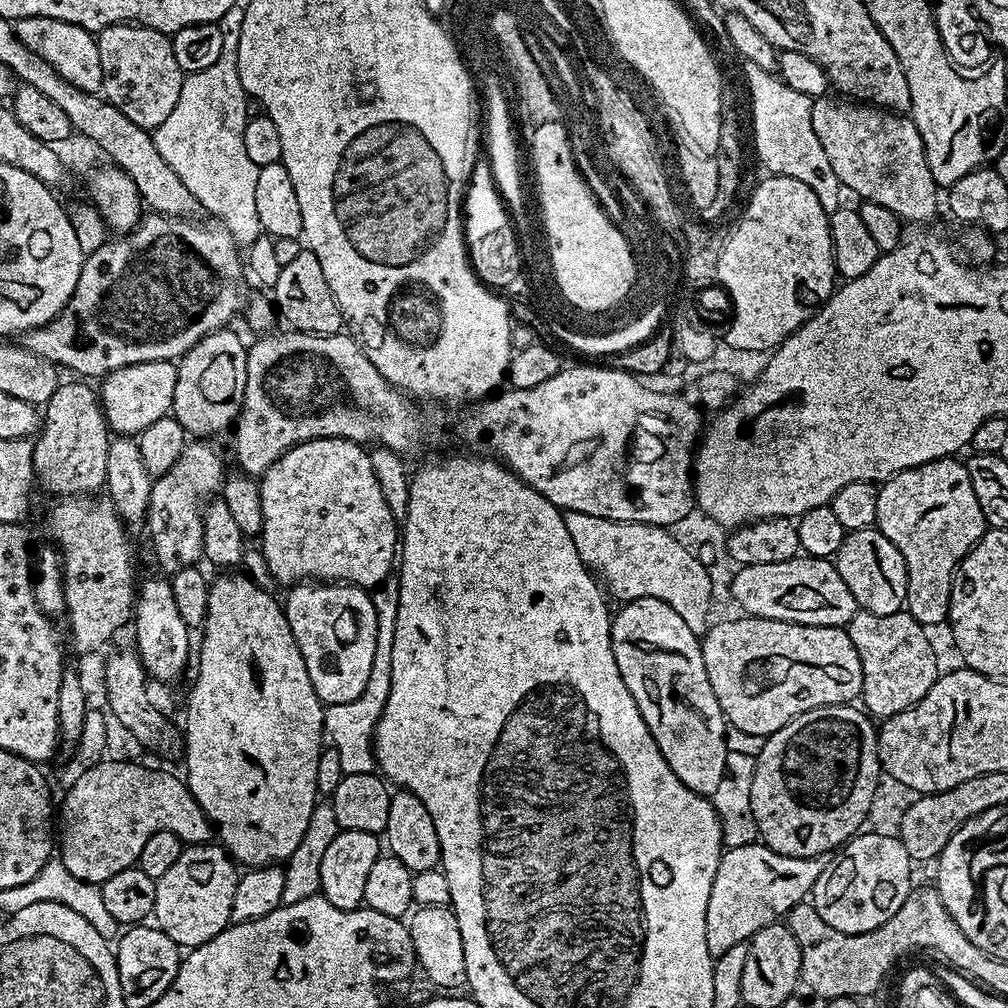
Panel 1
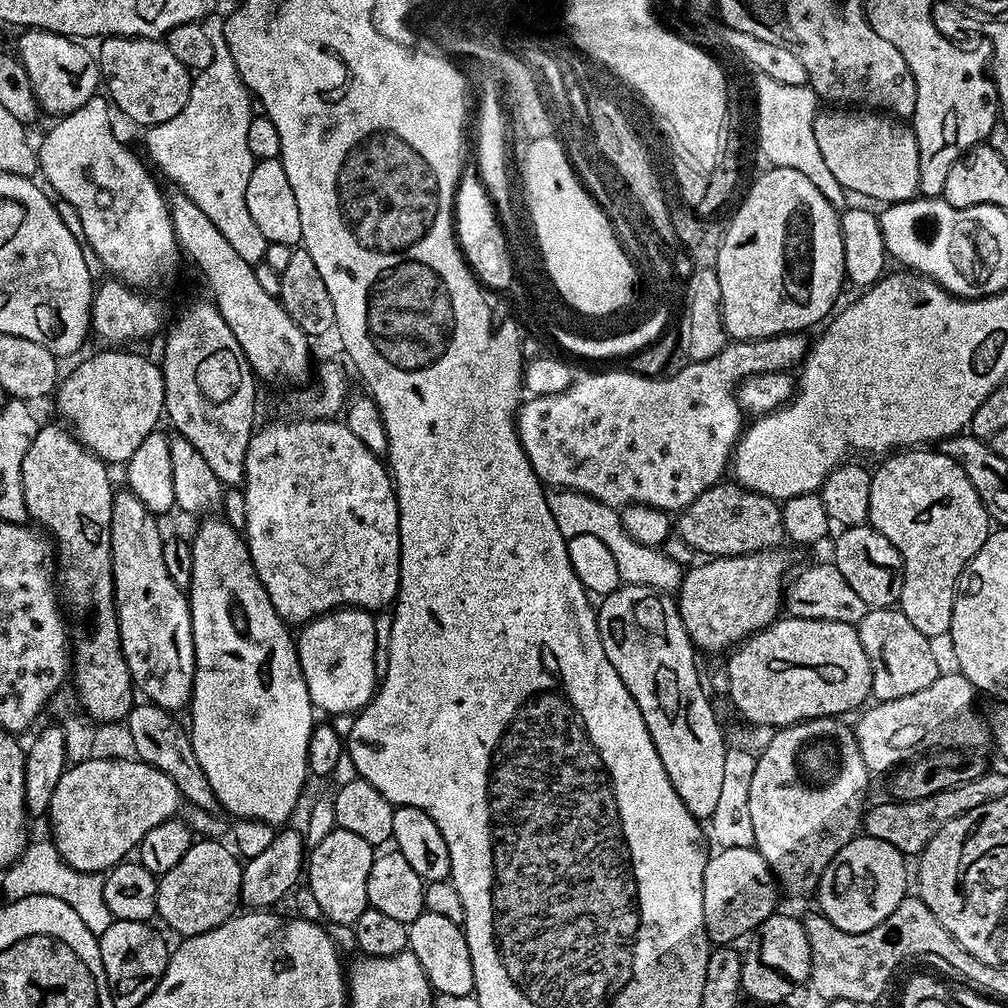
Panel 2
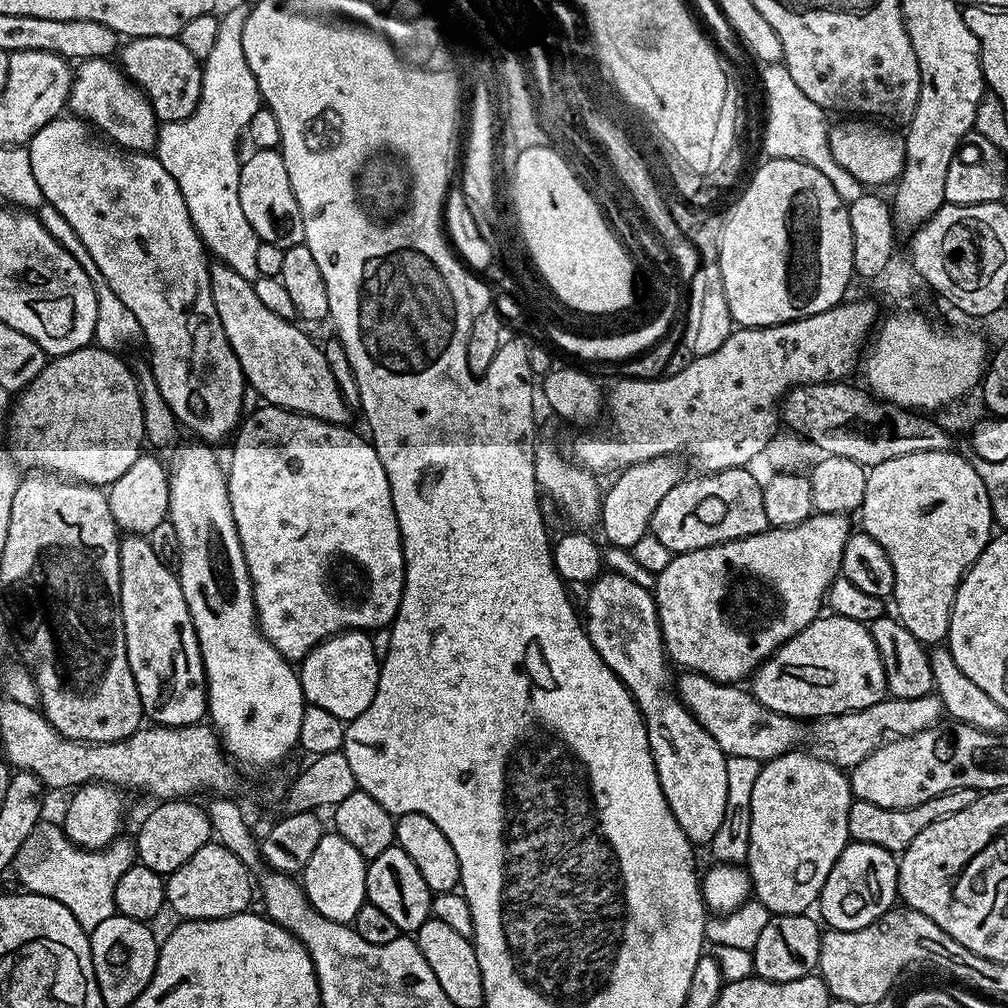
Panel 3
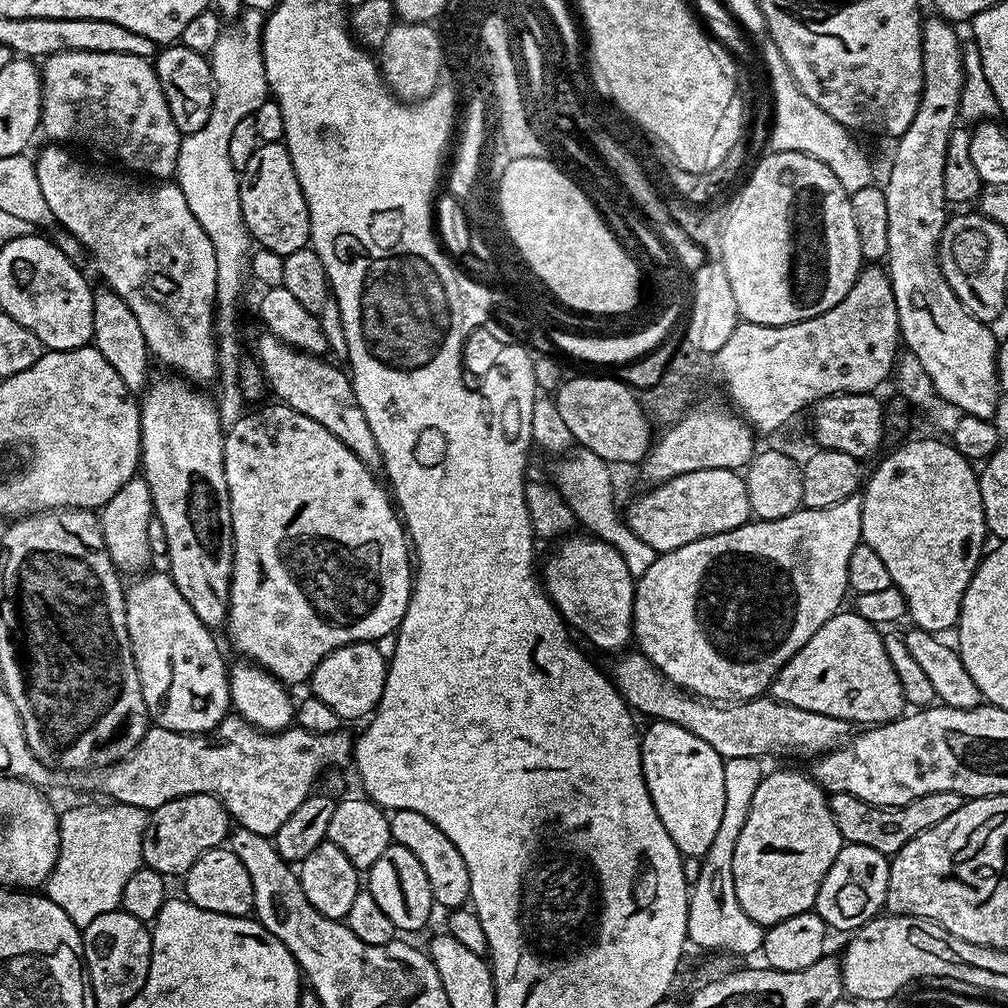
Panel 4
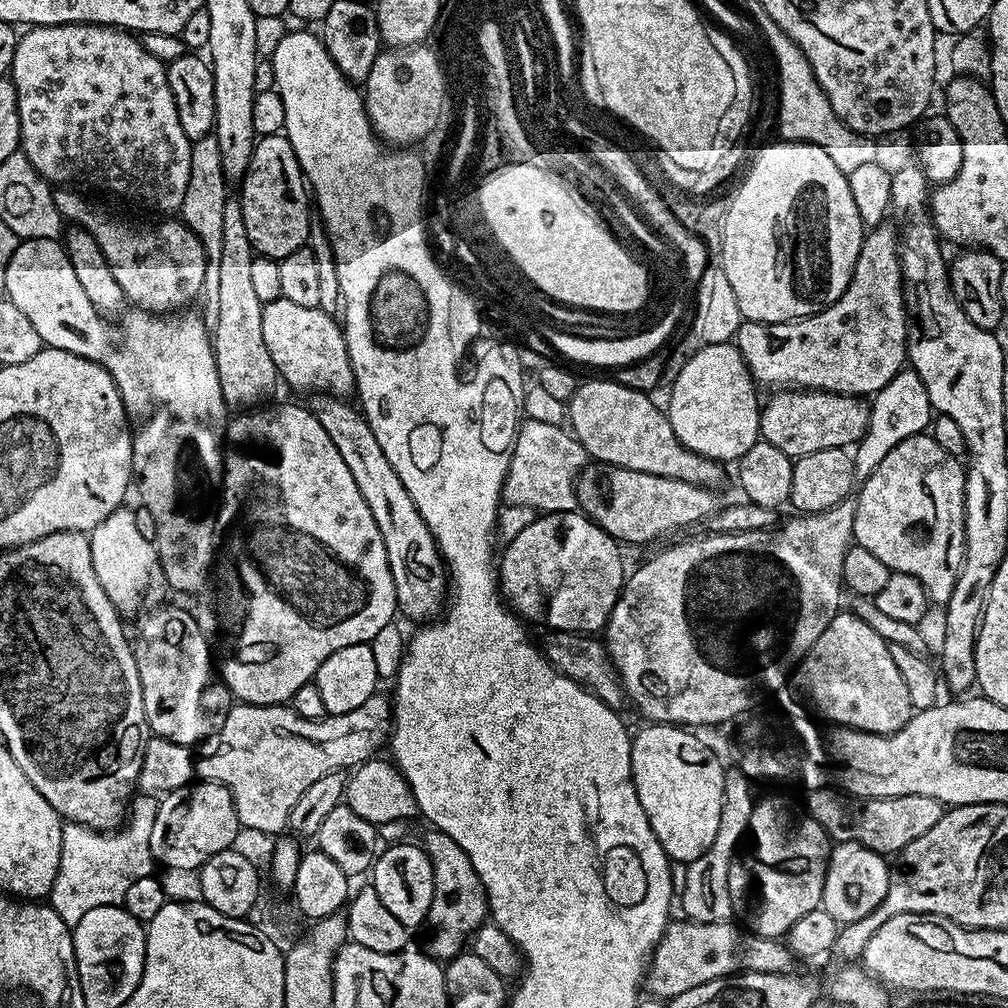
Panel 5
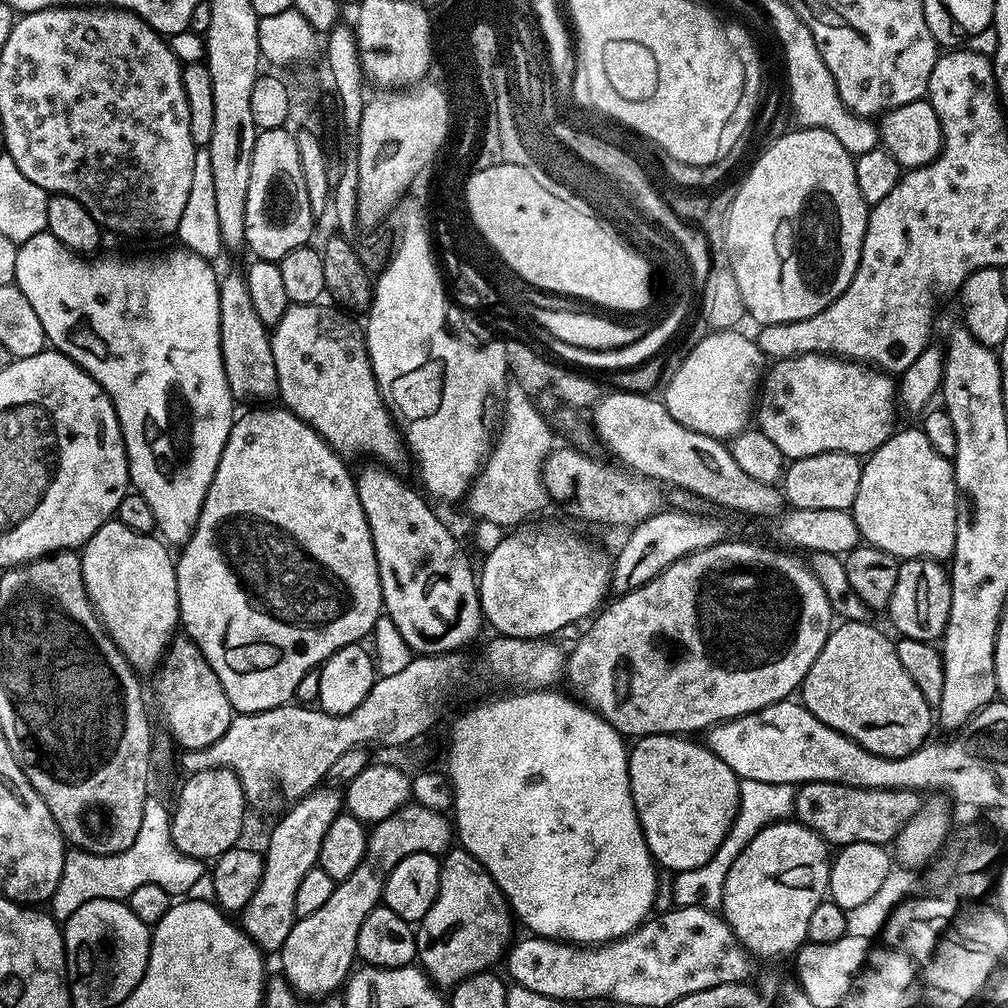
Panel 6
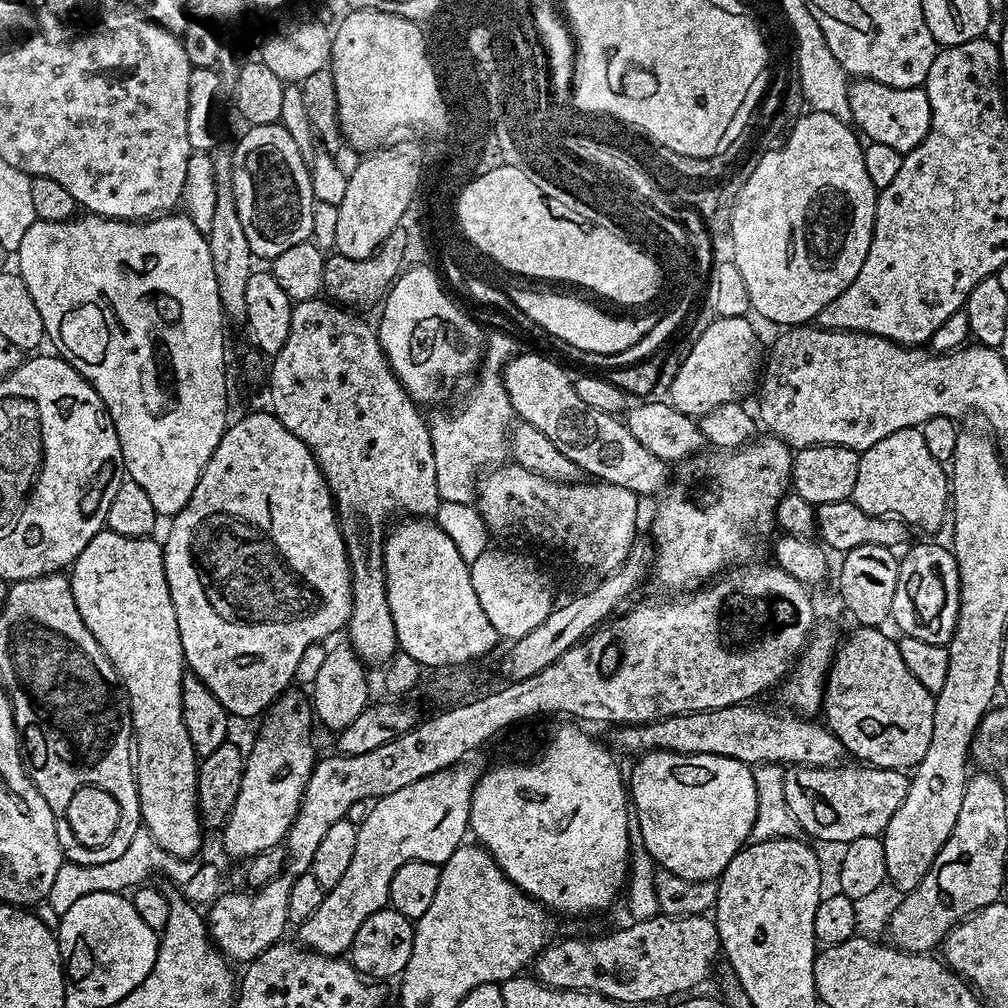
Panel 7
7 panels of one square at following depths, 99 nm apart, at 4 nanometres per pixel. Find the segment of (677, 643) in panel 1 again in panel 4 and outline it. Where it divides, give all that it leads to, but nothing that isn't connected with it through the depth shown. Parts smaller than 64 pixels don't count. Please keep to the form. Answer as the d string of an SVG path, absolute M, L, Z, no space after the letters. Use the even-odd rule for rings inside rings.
M580 534L584 536L576 536L573 540L571 538L564 538L559 541L560 549L557 552L552 552L548 556L548 561L543 561L542 564L542 583L545 592L548 593L548 597L554 602L554 606L558 609L561 616L564 618L565 624L571 626L577 633L581 632L590 643L596 648L605 648L606 651L615 653L617 650L624 650L629 647L630 641L633 639L632 635L632 615L634 614L634 602L636 601L636 585L634 578L630 574L630 570L626 566L626 562L622 562L622 554L618 554L618 550L614 550L614 546L610 546L606 542L597 540L595 536L591 534ZM657 720L649 725L649 728L643 729L642 732L640 753L644 781L650 790L654 810L658 810L658 818L662 818L666 834L674 838L674 844L678 846L681 856L703 858L710 850L710 842L714 842L714 834L718 834L718 825L722 822L722 809L726 807L725 759L710 746L706 746L702 738L694 738L690 730L682 730L682 726L674 726L665 720Z

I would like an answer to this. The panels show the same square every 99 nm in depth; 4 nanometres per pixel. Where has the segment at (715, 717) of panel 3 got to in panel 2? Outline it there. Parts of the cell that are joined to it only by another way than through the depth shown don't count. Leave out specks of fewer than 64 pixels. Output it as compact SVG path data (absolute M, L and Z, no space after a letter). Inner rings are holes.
M956 673L939 676L930 682L930 686L926 686L926 690L873 703L873 708L865 707L859 713L860 721L854 724L854 731L862 762L866 762L869 773L891 773L917 759L920 753L928 754L933 750L976 750L981 747L979 744L987 745L990 732L982 716L972 709L972 696L974 689L971 682Z

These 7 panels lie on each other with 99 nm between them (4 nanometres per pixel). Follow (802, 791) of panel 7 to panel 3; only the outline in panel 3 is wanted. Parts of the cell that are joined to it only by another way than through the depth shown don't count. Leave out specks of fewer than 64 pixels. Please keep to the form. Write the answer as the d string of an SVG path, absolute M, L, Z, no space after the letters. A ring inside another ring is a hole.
M959 788L909 808L883 808L874 806L874 802L853 799L848 818L848 835L855 843L882 846L887 852L899 854L906 850L906 846L910 846L910 842L914 842L914 838L918 838L918 834L922 834L922 830L926 830L926 826L950 814L958 814L958 810L966 810L966 806L976 801L977 795L974 788Z

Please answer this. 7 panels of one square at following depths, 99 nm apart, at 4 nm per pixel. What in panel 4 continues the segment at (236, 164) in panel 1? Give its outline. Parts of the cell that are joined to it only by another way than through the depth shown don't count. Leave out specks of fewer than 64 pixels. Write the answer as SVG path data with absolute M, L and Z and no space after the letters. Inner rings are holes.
M244 8L236 17L232 28L221 31L218 42L214 42L214 50L210 54L212 65L212 109L210 118L206 118L206 126L202 130L187 133L181 139L176 163L175 183L180 185L182 194L186 194L186 202L190 206L190 214L198 218L198 226L206 230L206 238L214 246L214 254L218 258L218 282L216 283L216 311L212 317L212 329L216 335L216 357L218 358L218 376L228 388L235 389L240 379L240 328L236 322L236 303L240 300L242 280L250 272L250 237L248 228L242 218L240 205L240 177L238 168L232 165L232 135L240 123L247 121L262 106L262 102L270 99L270 89L266 78L266 66L260 49L260 33L264 30L265 13Z

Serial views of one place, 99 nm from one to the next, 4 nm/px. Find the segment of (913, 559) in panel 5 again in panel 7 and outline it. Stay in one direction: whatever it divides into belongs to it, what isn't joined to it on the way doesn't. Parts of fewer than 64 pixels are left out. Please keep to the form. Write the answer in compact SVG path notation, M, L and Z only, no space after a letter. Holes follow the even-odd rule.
M919 427L903 428L882 438L882 442L874 442L874 446L860 453L858 479L854 482L850 498L871 516L899 518L913 529L921 528L924 532L936 532L943 524L945 527L946 517L950 512L950 476L941 460L930 454Z

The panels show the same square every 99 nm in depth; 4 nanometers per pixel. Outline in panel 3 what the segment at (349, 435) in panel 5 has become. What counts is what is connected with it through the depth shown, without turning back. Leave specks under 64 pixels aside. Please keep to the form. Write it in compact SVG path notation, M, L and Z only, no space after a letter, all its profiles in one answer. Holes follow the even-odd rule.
M216 262L212 269L212 297L218 310L218 318L222 322L222 330L226 330L228 344L234 350L238 362L244 371L247 387L261 396L264 404L273 404L276 408L285 408L291 412L301 412L303 416L313 416L324 420L327 424L347 425L353 409L342 398L338 390L338 382L334 382L334 374L330 374L330 362L326 362L323 347L315 344L302 329L299 323L274 314L264 305L256 293L256 285L251 280L234 274L230 266Z

